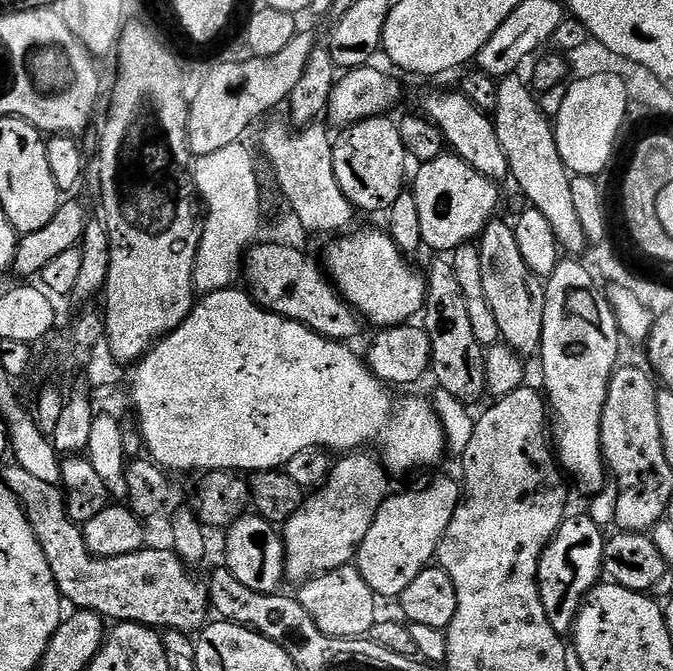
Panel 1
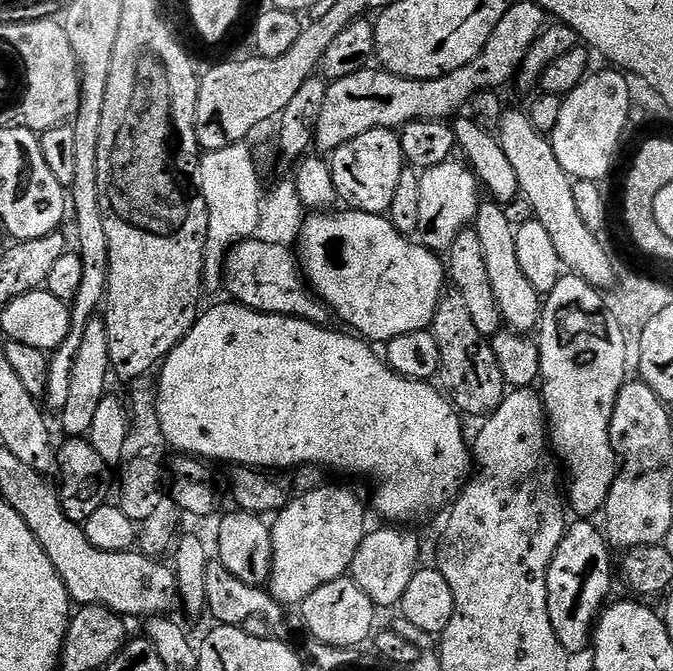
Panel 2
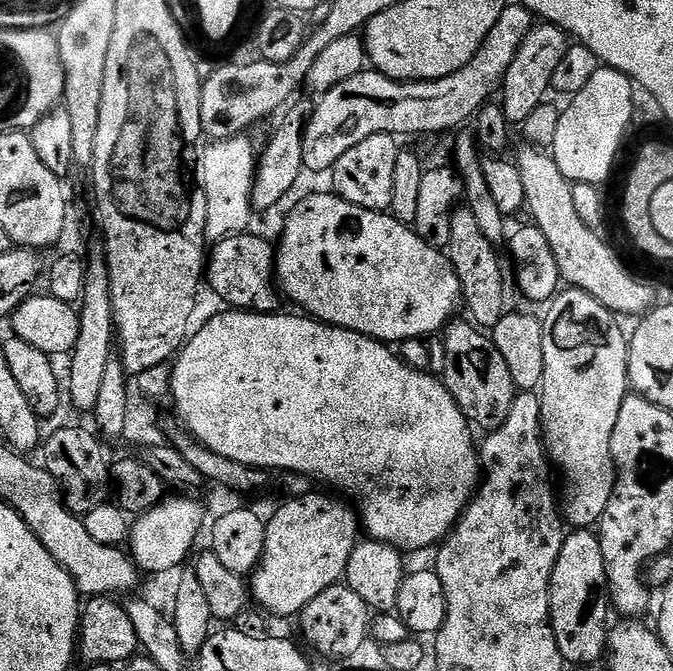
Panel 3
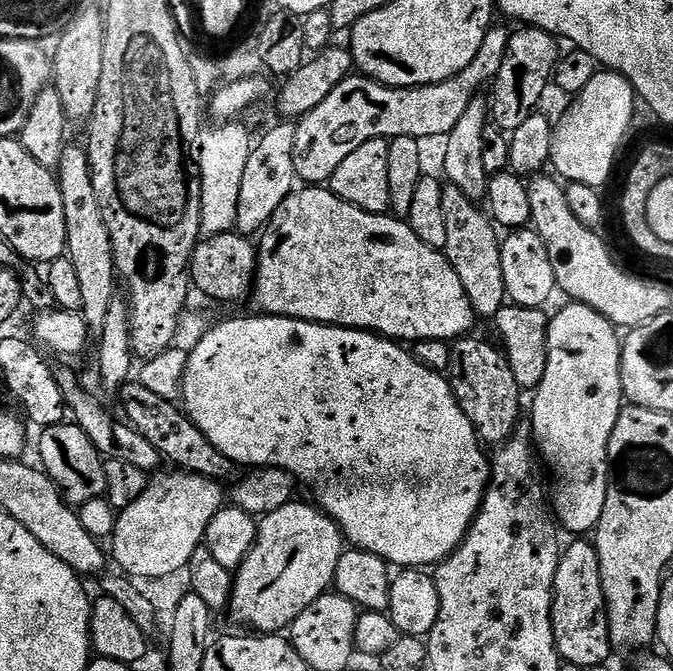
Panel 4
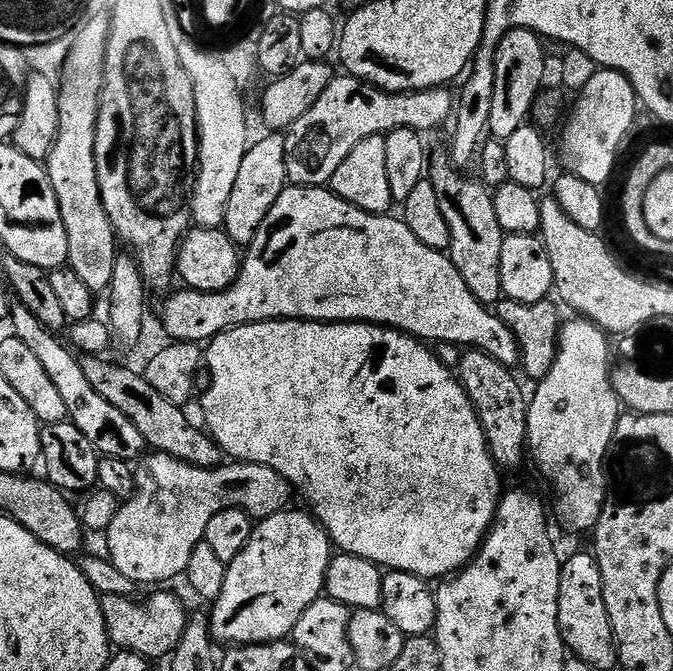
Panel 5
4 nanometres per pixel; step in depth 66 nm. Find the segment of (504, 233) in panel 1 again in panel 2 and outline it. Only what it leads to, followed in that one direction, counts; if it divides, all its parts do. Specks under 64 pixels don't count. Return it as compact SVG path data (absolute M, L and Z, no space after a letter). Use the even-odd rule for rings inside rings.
M485 199L476 212L474 230L482 242L486 271L490 274L490 286L494 286L494 298L500 311L501 321L511 331L528 334L539 325L542 296L534 290L534 286L530 286L526 274L522 274L522 262L518 262L518 250L514 246L516 241L514 220L504 212L507 211L495 200Z

